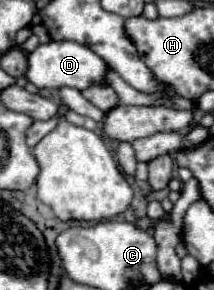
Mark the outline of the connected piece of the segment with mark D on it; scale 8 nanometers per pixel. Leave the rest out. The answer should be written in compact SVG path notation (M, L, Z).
M48 42L40 44L34 52L28 54L28 72L26 78L32 82L36 88L50 88L58 90L60 86L70 86L76 90L86 90L94 84L108 86L108 74L110 66L106 64L104 58L98 58L88 46L78 44L78 42Z

